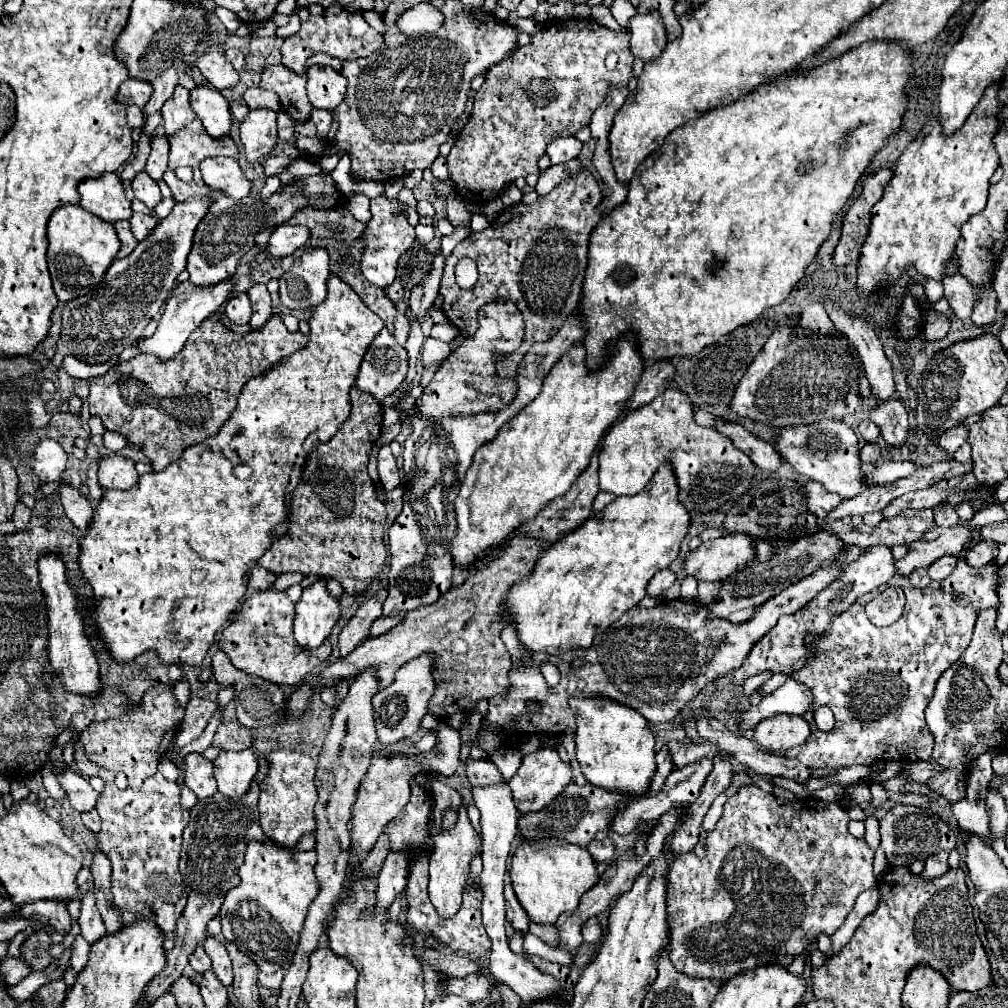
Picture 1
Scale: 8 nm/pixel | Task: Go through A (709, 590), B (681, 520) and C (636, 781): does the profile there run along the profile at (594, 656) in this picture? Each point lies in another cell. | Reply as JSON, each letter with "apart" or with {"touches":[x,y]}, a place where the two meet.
{"A":{"touches":[702,604]},"B":{"touches":[582,647]},"C":{"touches":[609,699]}}

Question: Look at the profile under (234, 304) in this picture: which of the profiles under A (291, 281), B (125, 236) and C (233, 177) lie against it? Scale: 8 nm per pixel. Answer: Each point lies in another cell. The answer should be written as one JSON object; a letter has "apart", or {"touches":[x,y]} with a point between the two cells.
{"A":"apart","B":"apart","C":"apart"}

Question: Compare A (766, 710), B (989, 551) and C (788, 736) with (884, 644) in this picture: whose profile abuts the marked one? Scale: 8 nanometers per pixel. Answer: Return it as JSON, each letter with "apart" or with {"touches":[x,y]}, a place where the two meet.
{"A":{"touches":[808,688]},"B":{"touches":[980,565]},"C":{"touches":[806,739]}}

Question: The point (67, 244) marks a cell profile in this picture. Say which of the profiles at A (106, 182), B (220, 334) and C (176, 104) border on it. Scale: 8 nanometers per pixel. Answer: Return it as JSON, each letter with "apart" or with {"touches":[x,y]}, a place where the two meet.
{"A":{"touches":[94,214]},"B":"apart","C":"apart"}

